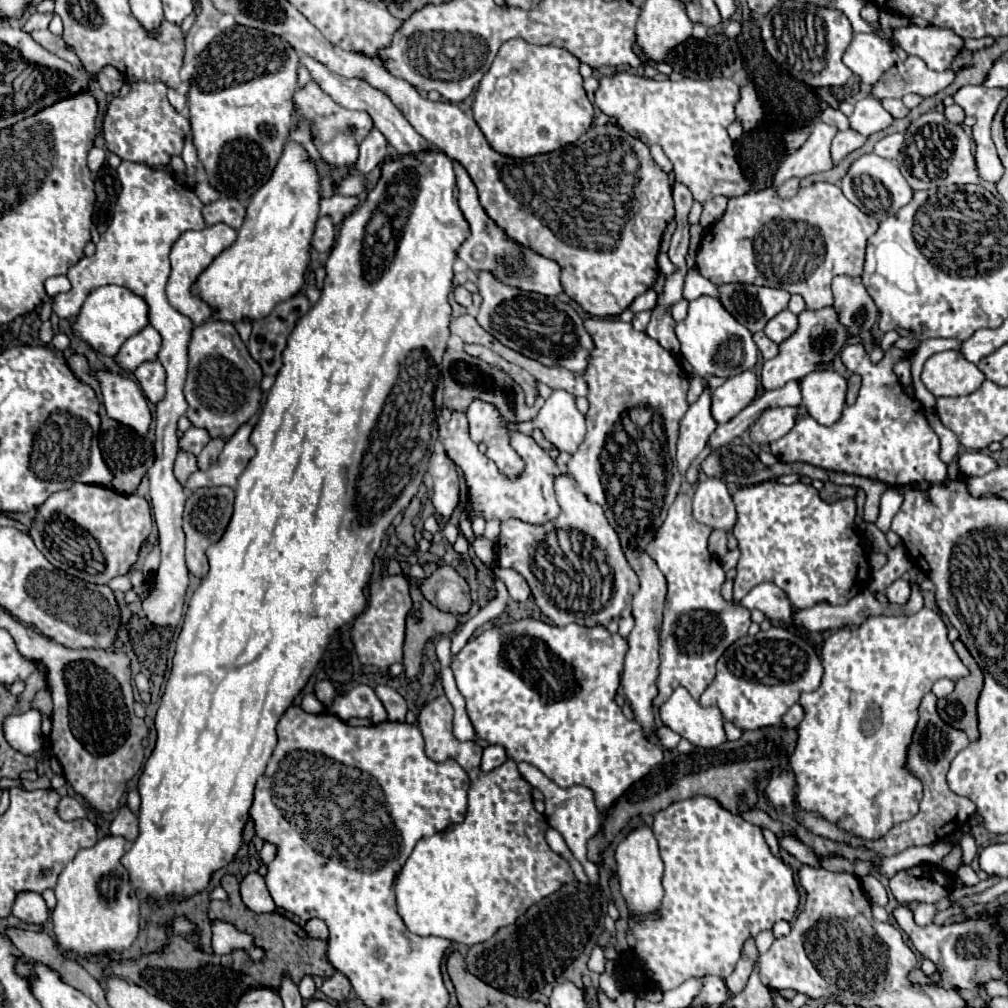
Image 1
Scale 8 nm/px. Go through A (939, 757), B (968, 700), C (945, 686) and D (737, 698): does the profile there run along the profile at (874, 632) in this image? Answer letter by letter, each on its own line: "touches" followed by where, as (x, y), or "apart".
A: touches (907, 771)
B: touches (962, 662)
C: touches (940, 679)
D: touches (821, 677)

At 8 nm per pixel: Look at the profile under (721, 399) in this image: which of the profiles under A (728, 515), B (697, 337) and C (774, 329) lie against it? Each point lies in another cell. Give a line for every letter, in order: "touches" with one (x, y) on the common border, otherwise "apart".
A: apart
B: touches (739, 373)
C: apart

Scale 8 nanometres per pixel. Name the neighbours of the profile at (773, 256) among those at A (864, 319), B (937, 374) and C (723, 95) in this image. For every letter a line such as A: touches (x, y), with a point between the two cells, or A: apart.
A: touches (834, 277)
B: apart
C: touches (739, 195)

